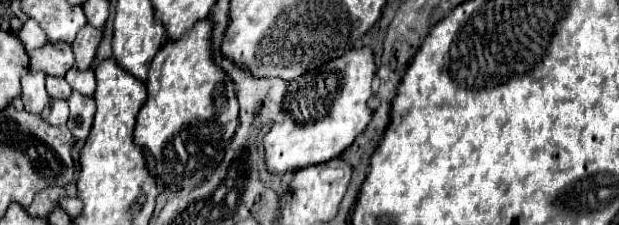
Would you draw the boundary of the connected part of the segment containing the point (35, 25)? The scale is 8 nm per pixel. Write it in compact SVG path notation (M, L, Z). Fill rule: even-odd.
M27 17L27 21L23 23L23 29L19 33L19 39L21 39L21 43L25 45L27 51L39 49L39 47L43 47L47 43L47 35L45 35L43 27L33 17Z

